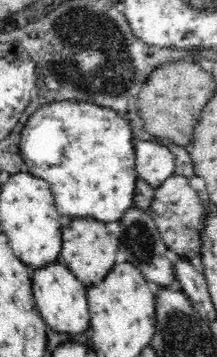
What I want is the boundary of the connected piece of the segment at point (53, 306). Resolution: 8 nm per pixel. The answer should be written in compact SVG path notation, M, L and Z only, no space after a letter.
M61 259L45 267L31 273L34 299L46 325L55 332L69 334L71 337L86 334L90 328L88 289L76 279Z

